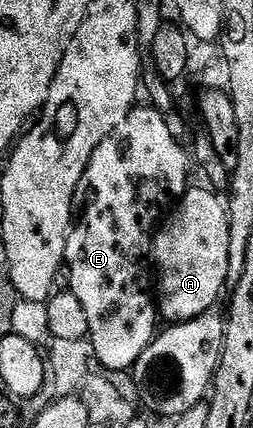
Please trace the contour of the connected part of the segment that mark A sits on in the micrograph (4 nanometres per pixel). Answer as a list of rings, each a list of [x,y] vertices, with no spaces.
[[[193,186],[189,188],[183,197],[177,202],[177,205],[173,208],[173,211],[167,216],[167,219],[161,224],[161,227],[157,230],[155,237],[153,239],[151,254],[152,254],[152,263],[160,273],[160,293],[158,292],[158,308],[161,318],[168,323],[185,323],[188,320],[195,319],[200,313],[206,311],[211,311],[215,308],[215,303],[224,287],[228,283],[228,248],[230,246],[230,233],[229,233],[229,221],[228,213],[223,200],[220,200],[215,196],[217,195],[211,188]]]

